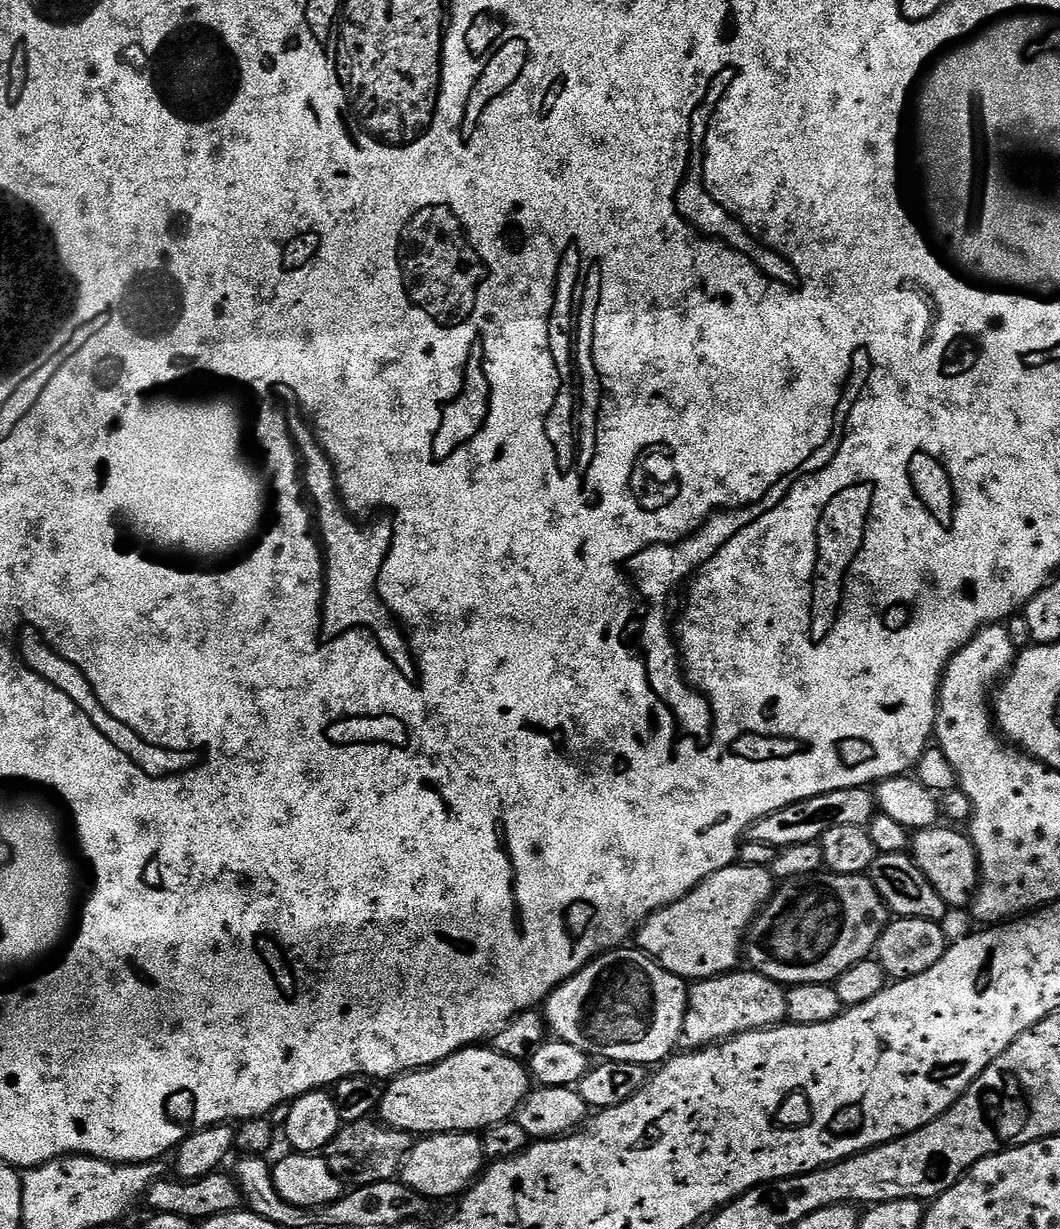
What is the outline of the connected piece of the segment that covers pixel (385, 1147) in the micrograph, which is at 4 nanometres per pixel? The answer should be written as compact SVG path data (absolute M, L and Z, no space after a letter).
M369 1118L344 1124L340 1133L324 1147L322 1155L341 1184L359 1186L397 1179L413 1143L413 1133L389 1128L387 1124Z

